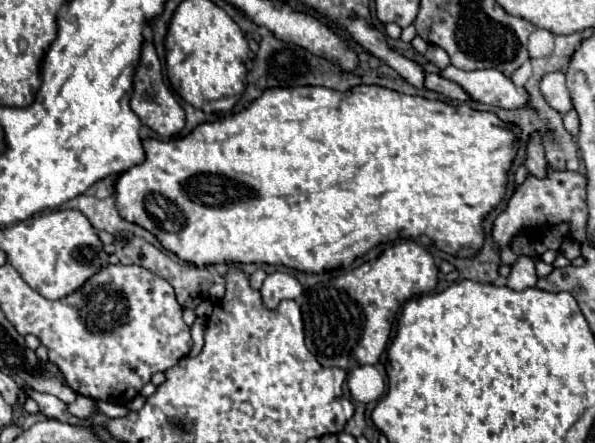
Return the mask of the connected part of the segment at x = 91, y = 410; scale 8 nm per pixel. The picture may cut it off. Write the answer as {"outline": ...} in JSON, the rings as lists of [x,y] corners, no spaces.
{"outline":[[[77,396],[77,400],[73,404],[69,404],[69,412],[79,416],[79,418],[91,418],[93,414],[99,414],[97,402],[87,398],[87,396]]]}

